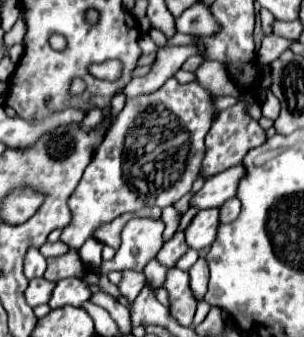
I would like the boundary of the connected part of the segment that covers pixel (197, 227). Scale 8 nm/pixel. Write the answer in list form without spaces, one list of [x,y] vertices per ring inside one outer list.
[[[204,209],[194,215],[190,225],[184,229],[186,245],[190,249],[204,249],[210,247],[218,229],[218,209]]]

